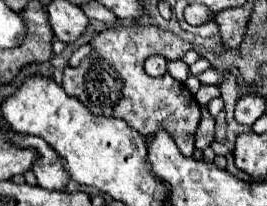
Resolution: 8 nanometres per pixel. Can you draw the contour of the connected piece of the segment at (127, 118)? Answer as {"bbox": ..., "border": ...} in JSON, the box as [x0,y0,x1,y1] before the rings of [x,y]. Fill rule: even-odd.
{"bbox":[62,24,200,156],"border":[[[131,24],[110,27],[94,36],[90,42],[92,54],[86,56],[76,68],[64,68],[62,86],[70,96],[76,96],[94,114],[122,118],[128,126],[144,136],[150,136],[158,128],[166,128],[180,152],[192,156],[194,134],[200,122],[200,106],[194,104],[194,96],[188,88],[178,84],[170,74],[152,78],[144,72],[144,60],[152,54],[160,54],[166,60],[180,60],[188,50],[194,48],[192,42],[176,36],[174,32],[160,30],[154,24]]]}

